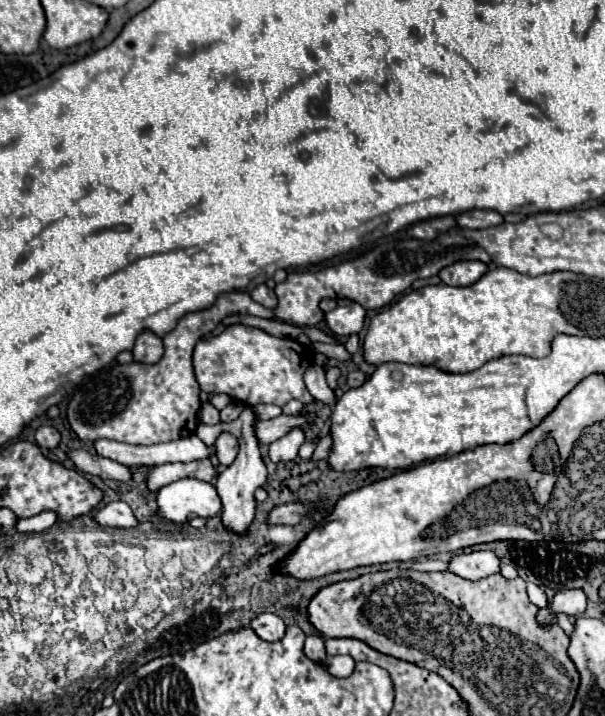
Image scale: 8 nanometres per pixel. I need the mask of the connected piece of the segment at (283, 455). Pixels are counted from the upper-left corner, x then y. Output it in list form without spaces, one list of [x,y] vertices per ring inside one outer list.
[[[294,429],[294,431],[290,431],[288,435],[276,439],[276,441],[270,445],[268,457],[270,457],[274,463],[292,461],[292,459],[298,457],[298,449],[300,449],[302,443],[304,443],[304,431]]]

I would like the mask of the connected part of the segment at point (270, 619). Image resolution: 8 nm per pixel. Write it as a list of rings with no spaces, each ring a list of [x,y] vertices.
[[[262,613],[258,615],[256,619],[250,621],[248,625],[262,641],[278,641],[282,639],[284,631],[286,631],[286,625],[284,621],[278,617],[278,615],[272,615],[272,613]]]

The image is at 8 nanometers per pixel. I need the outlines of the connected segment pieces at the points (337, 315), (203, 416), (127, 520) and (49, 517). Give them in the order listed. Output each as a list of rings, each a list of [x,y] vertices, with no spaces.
[[[358,303],[336,307],[326,313],[326,325],[330,333],[336,337],[348,337],[360,333],[360,329],[364,327],[364,319],[366,319],[366,311]]]
[[[204,401],[202,403],[202,407],[198,409],[198,425],[216,425],[216,423],[220,423],[220,415],[218,415],[218,409],[212,405],[212,403],[208,403],[208,401]]]
[[[114,501],[114,503],[104,505],[94,515],[94,521],[102,527],[124,527],[124,529],[138,525],[136,517],[132,515],[132,509],[124,501]]]
[[[42,511],[30,519],[18,519],[16,521],[16,531],[20,533],[36,533],[36,531],[44,531],[50,529],[56,523],[58,515],[54,511]]]

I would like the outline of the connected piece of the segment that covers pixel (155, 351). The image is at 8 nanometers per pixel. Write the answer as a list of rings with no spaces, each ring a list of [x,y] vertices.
[[[142,331],[136,339],[136,345],[132,349],[134,353],[134,361],[140,361],[140,363],[156,363],[164,349],[162,349],[162,337],[158,337],[156,333],[152,331]]]

